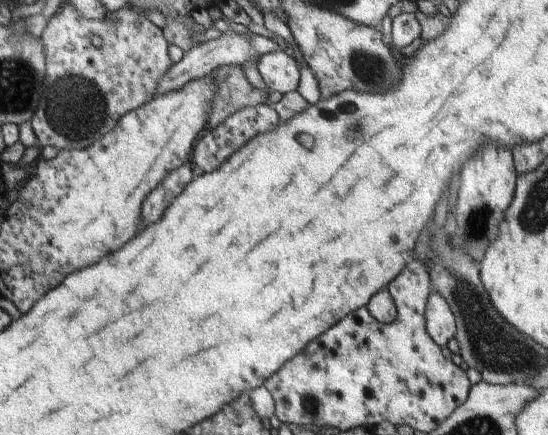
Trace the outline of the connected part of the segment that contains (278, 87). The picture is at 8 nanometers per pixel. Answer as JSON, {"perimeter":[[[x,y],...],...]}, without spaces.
{"perimeter":[[[279,49],[263,54],[257,60],[257,68],[269,92],[286,94],[297,90],[300,82],[299,68],[296,60],[284,51]]]}

